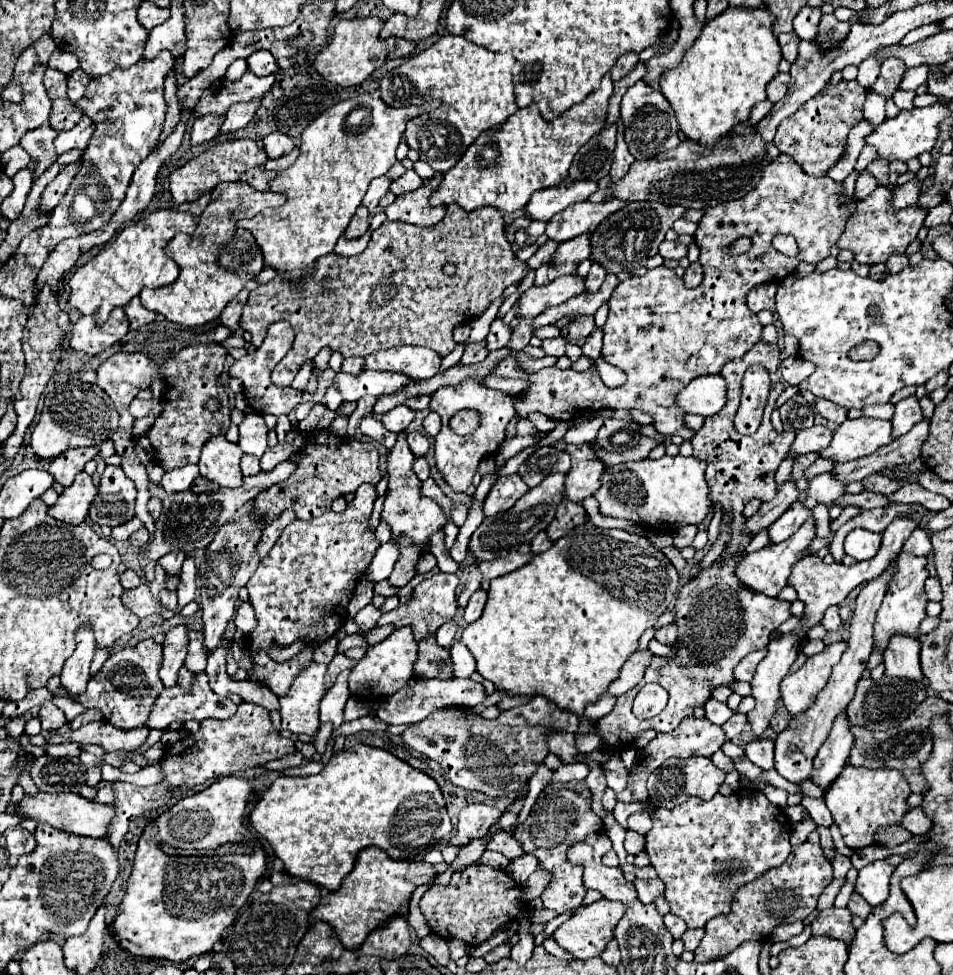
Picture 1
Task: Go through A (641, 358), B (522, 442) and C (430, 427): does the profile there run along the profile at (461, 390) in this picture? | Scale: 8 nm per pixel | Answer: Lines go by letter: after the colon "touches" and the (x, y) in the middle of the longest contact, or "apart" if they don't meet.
A: touches (513, 404)
B: touches (499, 447)
C: touches (441, 421)

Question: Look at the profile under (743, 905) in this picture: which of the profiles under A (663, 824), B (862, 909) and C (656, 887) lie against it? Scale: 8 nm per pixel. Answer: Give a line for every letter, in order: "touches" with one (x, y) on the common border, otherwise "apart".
A: touches (747, 883)
B: apart
C: apart

